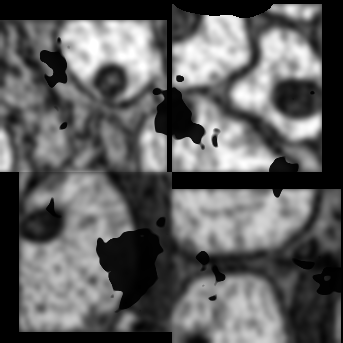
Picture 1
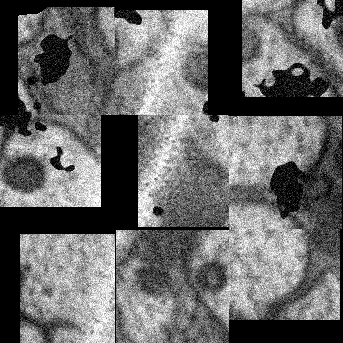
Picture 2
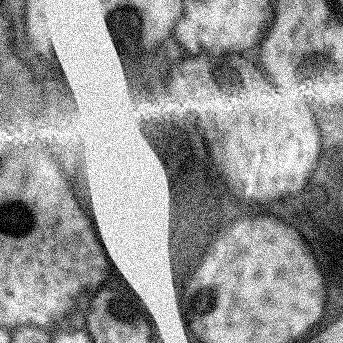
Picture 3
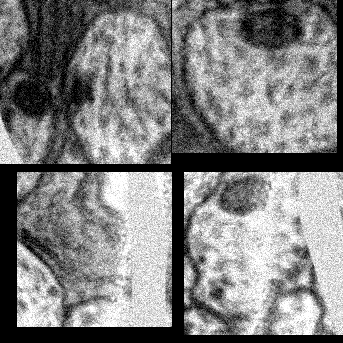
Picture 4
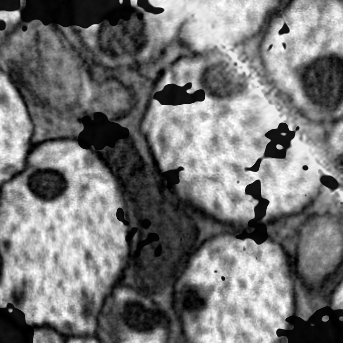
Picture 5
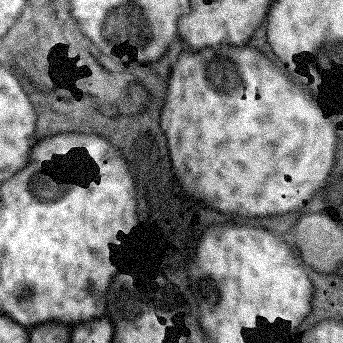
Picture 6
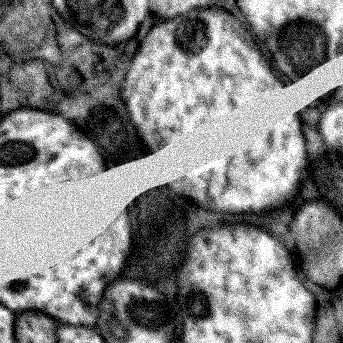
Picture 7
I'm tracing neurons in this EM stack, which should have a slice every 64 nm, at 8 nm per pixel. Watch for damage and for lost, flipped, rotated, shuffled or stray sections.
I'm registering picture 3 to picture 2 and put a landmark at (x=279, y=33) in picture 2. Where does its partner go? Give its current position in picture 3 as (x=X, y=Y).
(x=254, y=70)

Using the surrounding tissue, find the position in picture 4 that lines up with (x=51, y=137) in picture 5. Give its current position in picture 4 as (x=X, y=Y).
(x=82, y=299)

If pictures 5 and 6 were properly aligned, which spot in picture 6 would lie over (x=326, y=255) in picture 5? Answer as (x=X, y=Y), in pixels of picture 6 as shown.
(x=329, y=247)

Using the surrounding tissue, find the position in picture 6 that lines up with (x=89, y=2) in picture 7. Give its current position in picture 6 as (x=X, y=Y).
(x=120, y=27)

